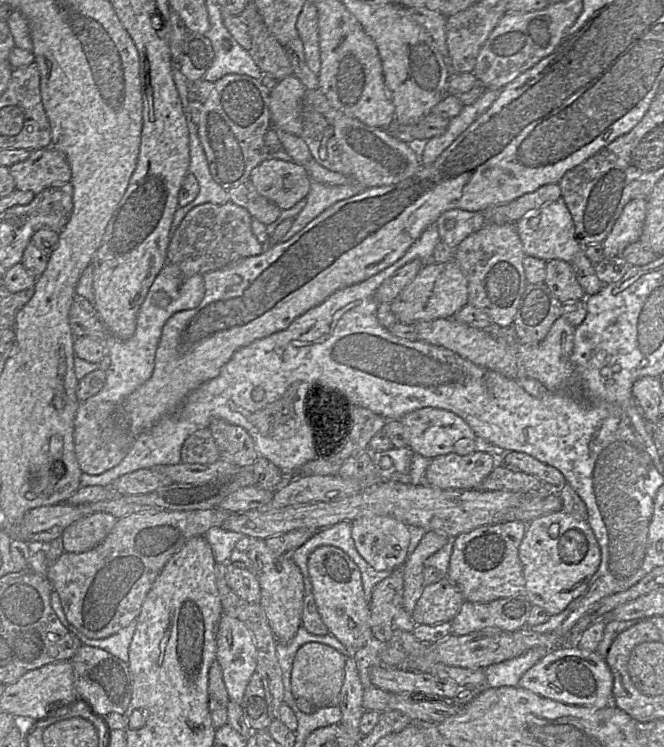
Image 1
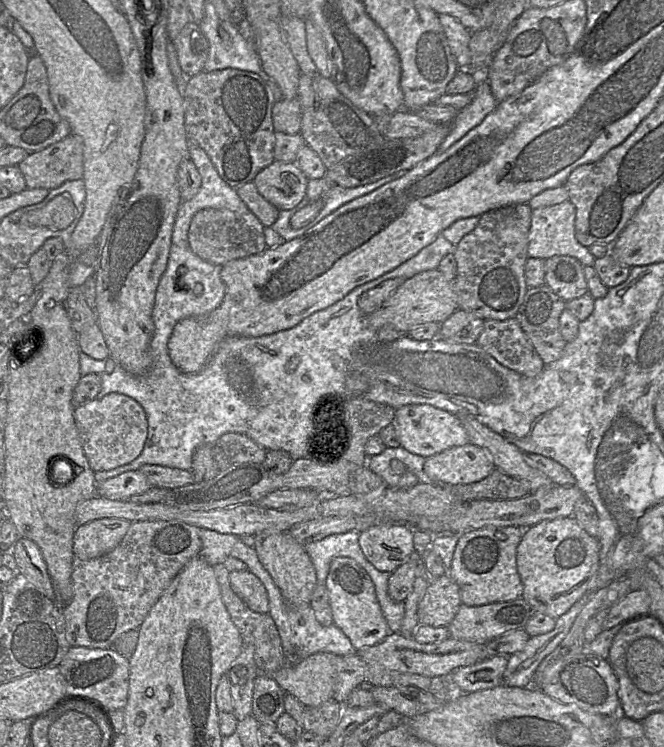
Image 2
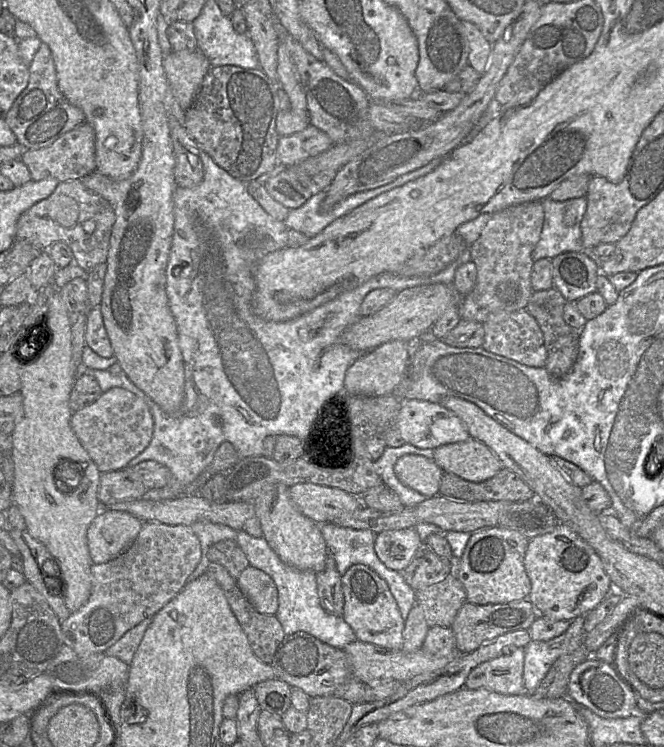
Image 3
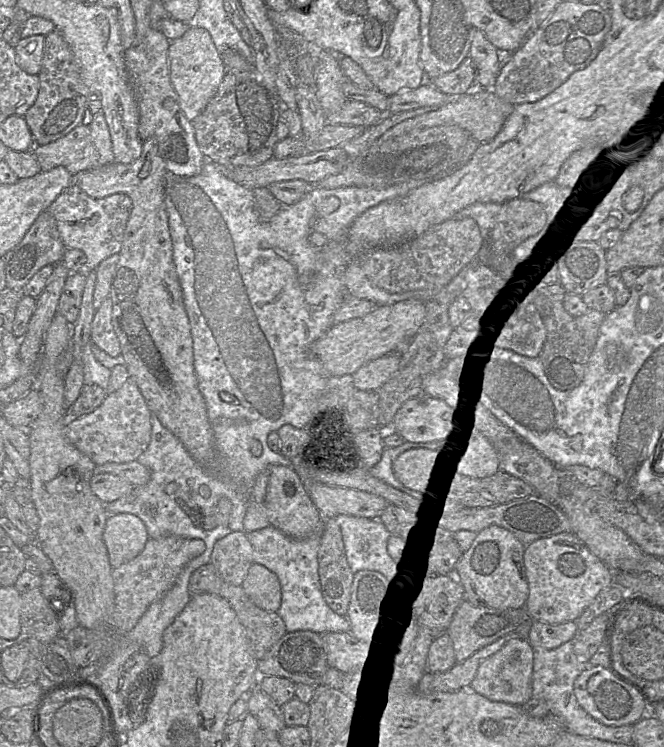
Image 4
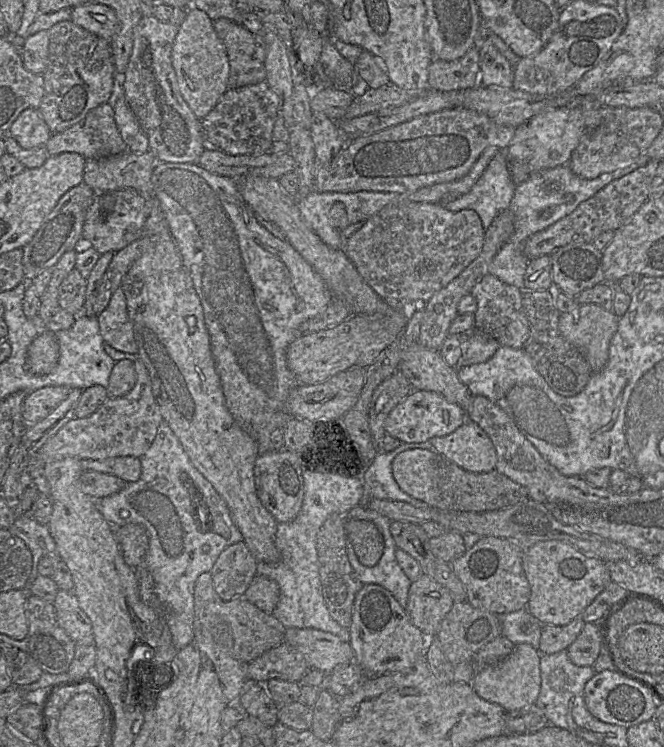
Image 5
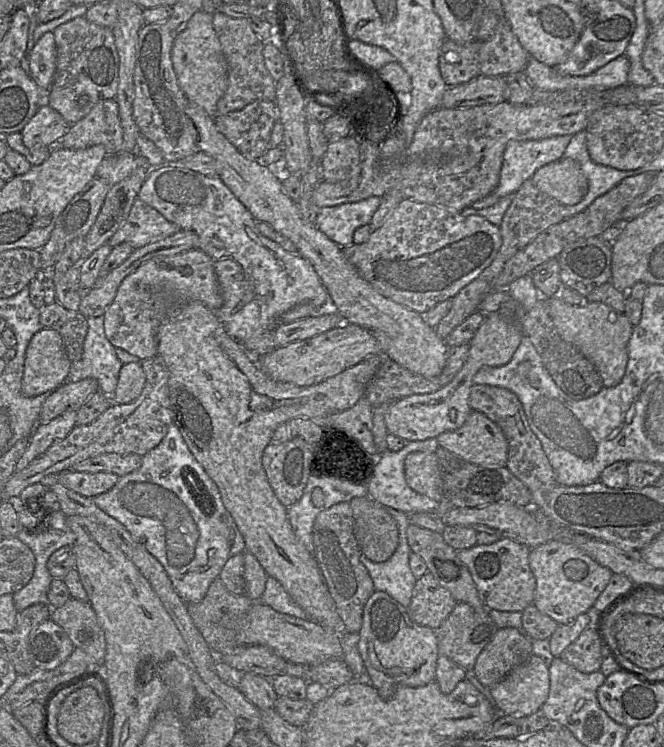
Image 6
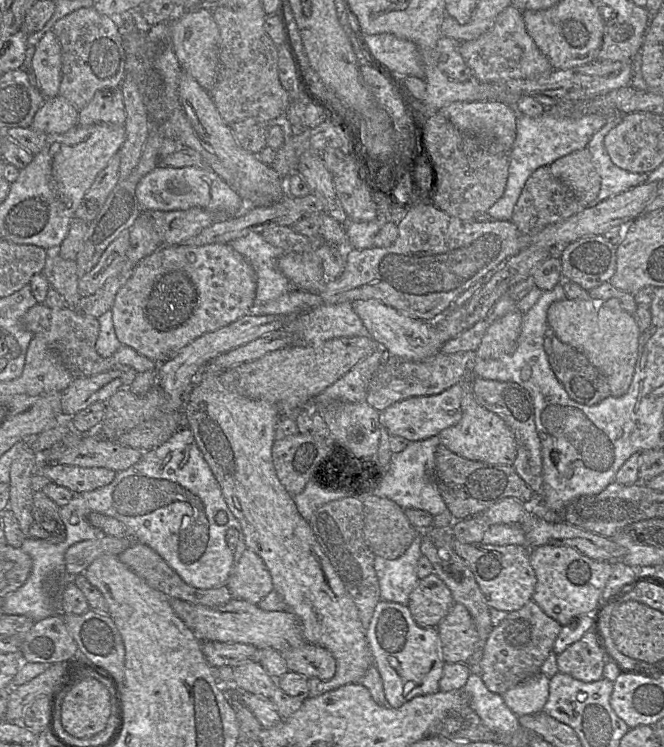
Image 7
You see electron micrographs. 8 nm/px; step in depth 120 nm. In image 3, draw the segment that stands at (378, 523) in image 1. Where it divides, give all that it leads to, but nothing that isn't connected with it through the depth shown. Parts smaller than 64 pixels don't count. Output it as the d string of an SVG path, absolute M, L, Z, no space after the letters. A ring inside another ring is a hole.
M414 528L376 534L374 550L390 570L403 572L411 563L422 541Z

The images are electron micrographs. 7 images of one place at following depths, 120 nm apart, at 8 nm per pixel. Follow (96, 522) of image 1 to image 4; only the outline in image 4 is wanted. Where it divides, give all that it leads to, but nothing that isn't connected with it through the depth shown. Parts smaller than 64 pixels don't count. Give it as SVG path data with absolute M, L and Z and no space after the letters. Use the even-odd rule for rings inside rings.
M109 515L103 532L103 541L112 568L119 567L138 556L148 539L146 525L136 515Z

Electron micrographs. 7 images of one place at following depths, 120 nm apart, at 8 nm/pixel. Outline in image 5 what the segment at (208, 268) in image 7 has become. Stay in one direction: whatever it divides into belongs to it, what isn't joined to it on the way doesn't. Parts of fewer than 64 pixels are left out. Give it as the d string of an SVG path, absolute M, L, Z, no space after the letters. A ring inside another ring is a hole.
M121 287L113 293L106 309L96 317L100 334L107 344L120 352L137 354L138 346L134 338L133 324Z

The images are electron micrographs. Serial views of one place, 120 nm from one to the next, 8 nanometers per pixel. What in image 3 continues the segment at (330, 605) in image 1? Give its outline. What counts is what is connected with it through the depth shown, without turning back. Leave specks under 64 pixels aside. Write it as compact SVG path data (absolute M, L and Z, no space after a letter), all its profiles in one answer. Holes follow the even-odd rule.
M361 564L351 566L341 576L341 583L345 600L342 618L352 628L357 640L391 651L402 650L405 619L387 583L375 571Z

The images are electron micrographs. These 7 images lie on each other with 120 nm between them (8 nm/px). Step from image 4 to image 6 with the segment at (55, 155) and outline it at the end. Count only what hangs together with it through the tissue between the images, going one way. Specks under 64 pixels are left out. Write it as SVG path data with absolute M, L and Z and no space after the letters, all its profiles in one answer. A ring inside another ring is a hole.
M115 98L98 101L90 112L71 124L57 147L84 149L103 145L107 154L123 151L123 129Z

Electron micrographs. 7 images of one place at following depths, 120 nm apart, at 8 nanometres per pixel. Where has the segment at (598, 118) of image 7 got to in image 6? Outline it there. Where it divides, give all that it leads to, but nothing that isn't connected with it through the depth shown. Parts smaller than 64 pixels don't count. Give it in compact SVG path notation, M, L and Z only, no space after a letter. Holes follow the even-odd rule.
M571 135L553 136L537 140L510 140L503 153L503 163L497 187L486 197L473 203L475 208L488 208L493 206L500 198L514 195L521 185L530 179L542 166L561 159L565 149L571 141Z

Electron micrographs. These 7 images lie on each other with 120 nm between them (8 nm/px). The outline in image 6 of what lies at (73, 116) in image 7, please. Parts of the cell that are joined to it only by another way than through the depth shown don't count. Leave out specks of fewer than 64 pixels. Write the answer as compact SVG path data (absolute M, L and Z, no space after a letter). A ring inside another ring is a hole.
M45 105L38 109L21 131L25 146L53 148L67 132L68 123L51 106Z

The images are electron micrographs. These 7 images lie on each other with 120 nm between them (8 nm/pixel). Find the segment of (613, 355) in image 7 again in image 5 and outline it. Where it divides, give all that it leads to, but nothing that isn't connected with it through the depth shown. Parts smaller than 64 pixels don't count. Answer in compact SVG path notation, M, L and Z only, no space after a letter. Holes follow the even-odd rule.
M583 304L574 312L561 313L559 330L588 359L593 372L602 370L609 359L611 340L619 317L596 304Z

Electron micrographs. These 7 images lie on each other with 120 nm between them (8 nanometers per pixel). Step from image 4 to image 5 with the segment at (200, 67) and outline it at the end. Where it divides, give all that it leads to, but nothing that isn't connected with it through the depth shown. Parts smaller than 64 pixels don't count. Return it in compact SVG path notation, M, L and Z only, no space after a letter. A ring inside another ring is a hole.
M190 6L172 48L172 65L183 99L200 120L217 105L229 88L230 65L226 47L214 28L213 20Z

